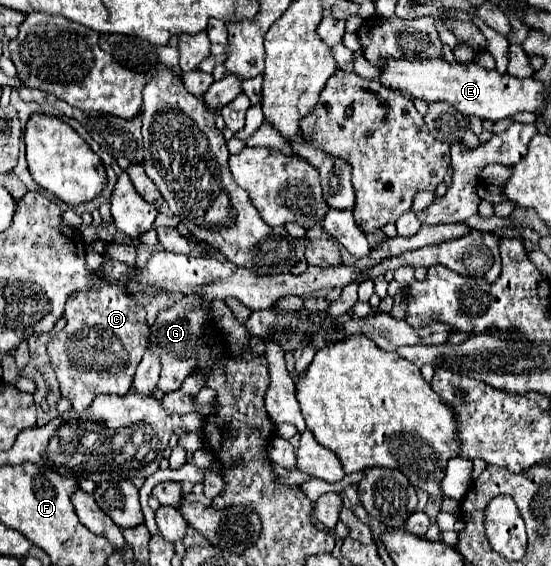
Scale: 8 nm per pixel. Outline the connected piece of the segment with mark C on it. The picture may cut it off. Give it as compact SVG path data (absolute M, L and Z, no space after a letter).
M103 264L93 274L97 276L97 286L93 286L87 292L77 292L77 294L73 294L73 298L69 298L69 302L65 306L67 324L61 332L51 336L51 340L47 344L49 362L59 380L61 396L71 400L75 412L85 410L93 402L93 398L99 394L117 394L117 396L127 394L133 384L137 364L141 362L143 352L147 350L149 326L145 320L145 308L127 292L125 282L117 282L117 284L103 282L103 278L101 278Z

